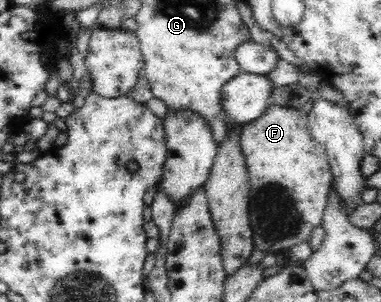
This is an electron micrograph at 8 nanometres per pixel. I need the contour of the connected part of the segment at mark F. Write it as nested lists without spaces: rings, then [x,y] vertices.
[[[271,105],[259,119],[243,125],[239,144],[250,181],[254,249],[276,255],[308,241],[311,231],[322,225],[333,185],[324,145],[311,138],[308,114],[299,109]]]

